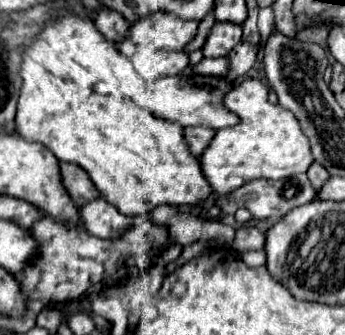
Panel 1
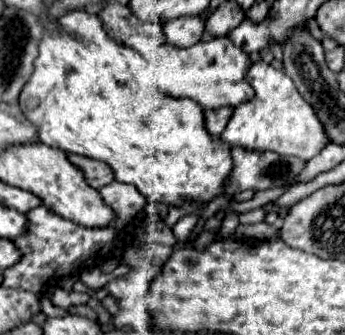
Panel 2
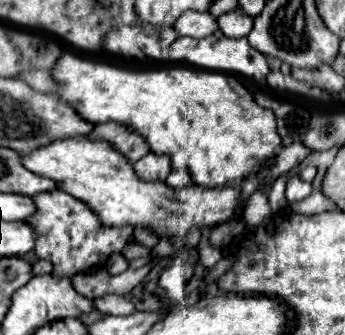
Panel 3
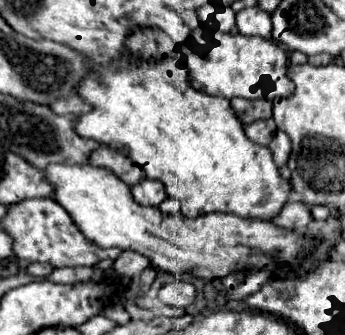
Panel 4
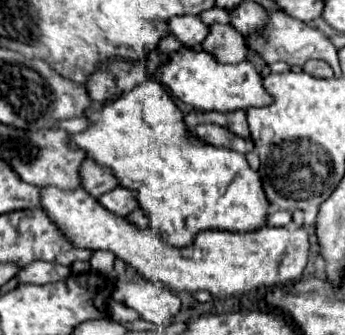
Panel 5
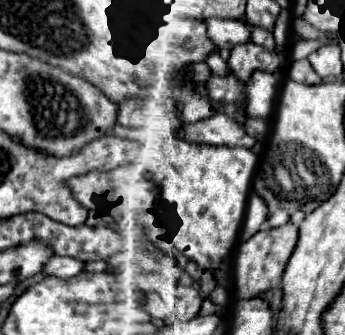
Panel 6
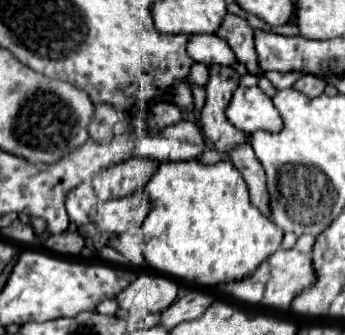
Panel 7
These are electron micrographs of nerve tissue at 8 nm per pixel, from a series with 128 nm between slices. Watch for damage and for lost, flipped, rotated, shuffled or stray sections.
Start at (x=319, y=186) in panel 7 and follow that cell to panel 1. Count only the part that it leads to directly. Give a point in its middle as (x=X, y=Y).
(x=266, y=145)

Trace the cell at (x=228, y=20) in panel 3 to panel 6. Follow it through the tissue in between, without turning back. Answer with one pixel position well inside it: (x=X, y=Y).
(x=245, y=58)

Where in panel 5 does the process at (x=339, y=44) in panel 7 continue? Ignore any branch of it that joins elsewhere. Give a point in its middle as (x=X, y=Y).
(x=249, y=15)

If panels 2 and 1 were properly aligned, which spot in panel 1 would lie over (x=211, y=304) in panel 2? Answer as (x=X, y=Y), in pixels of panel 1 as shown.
(x=191, y=330)

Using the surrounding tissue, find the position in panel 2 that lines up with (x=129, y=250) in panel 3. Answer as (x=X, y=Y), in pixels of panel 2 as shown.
(x=99, y=262)

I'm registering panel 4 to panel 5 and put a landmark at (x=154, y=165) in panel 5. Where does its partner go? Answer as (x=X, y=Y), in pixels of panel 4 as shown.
(x=183, y=158)

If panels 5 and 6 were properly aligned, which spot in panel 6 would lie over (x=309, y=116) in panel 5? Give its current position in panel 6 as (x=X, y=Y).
(x=294, y=119)

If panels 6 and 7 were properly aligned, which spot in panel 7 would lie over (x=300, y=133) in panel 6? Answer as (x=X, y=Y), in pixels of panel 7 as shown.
(x=308, y=148)

